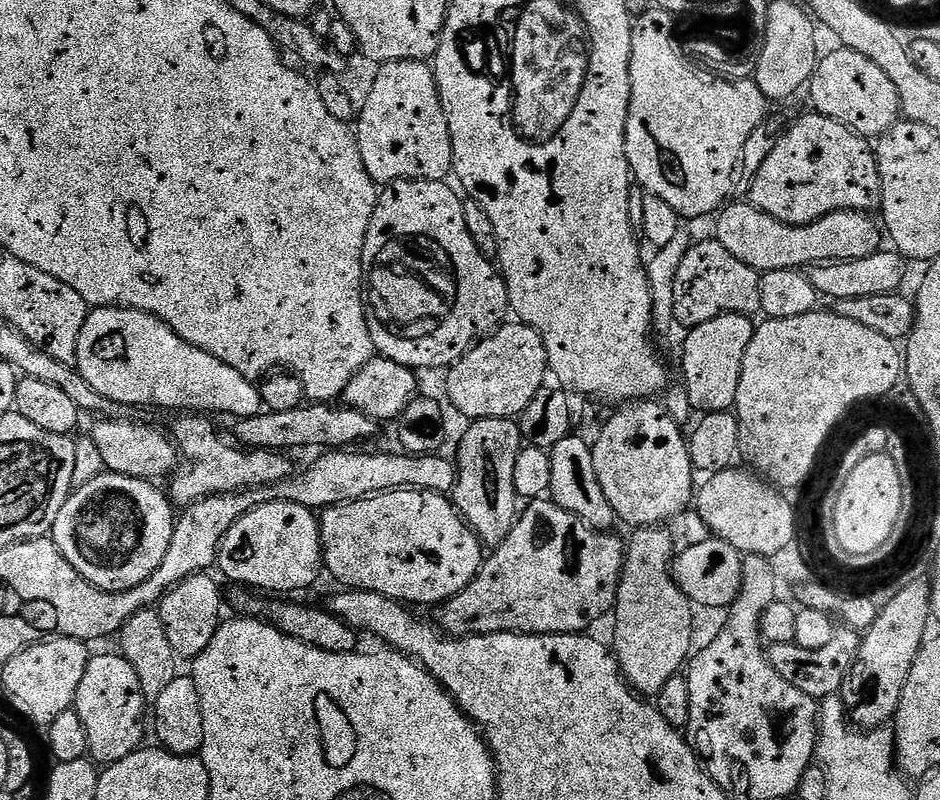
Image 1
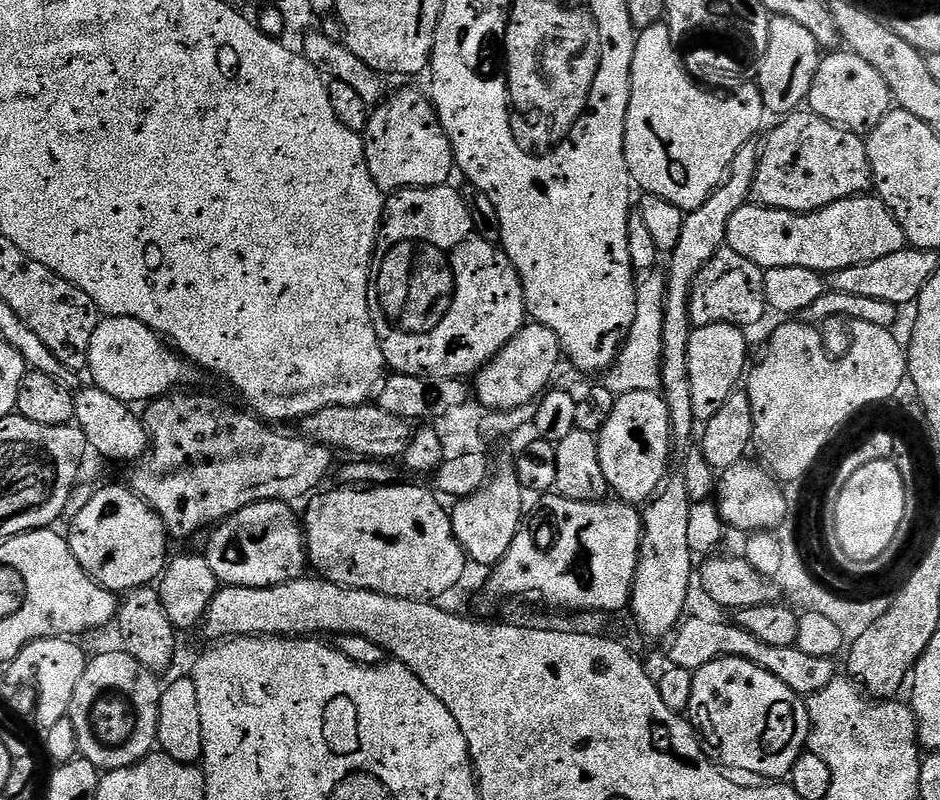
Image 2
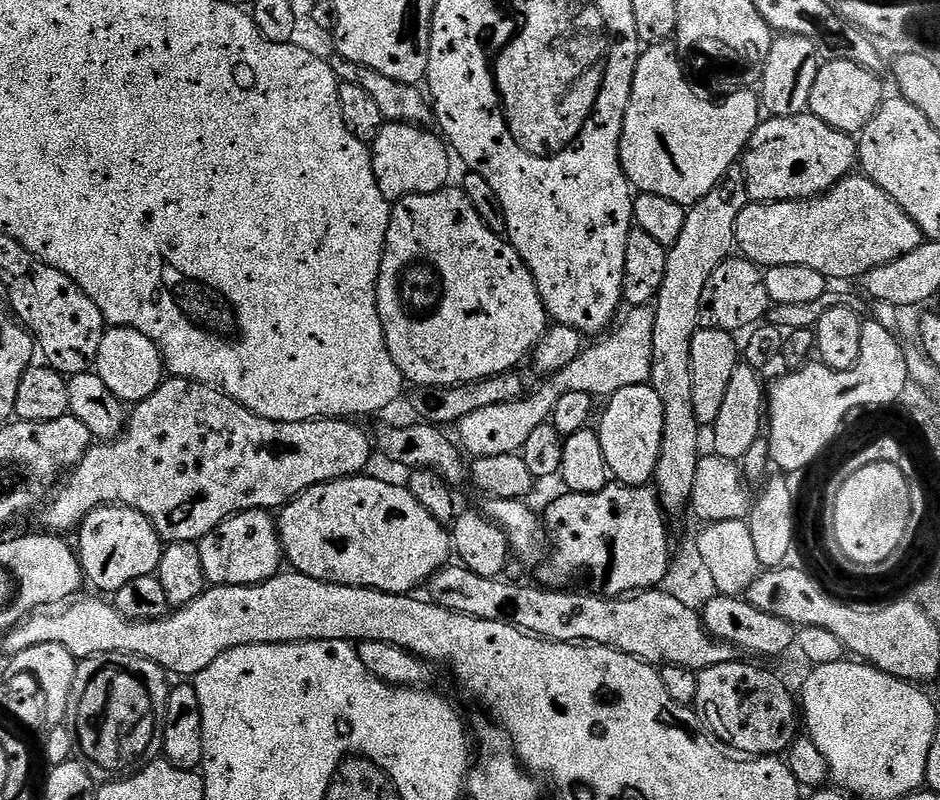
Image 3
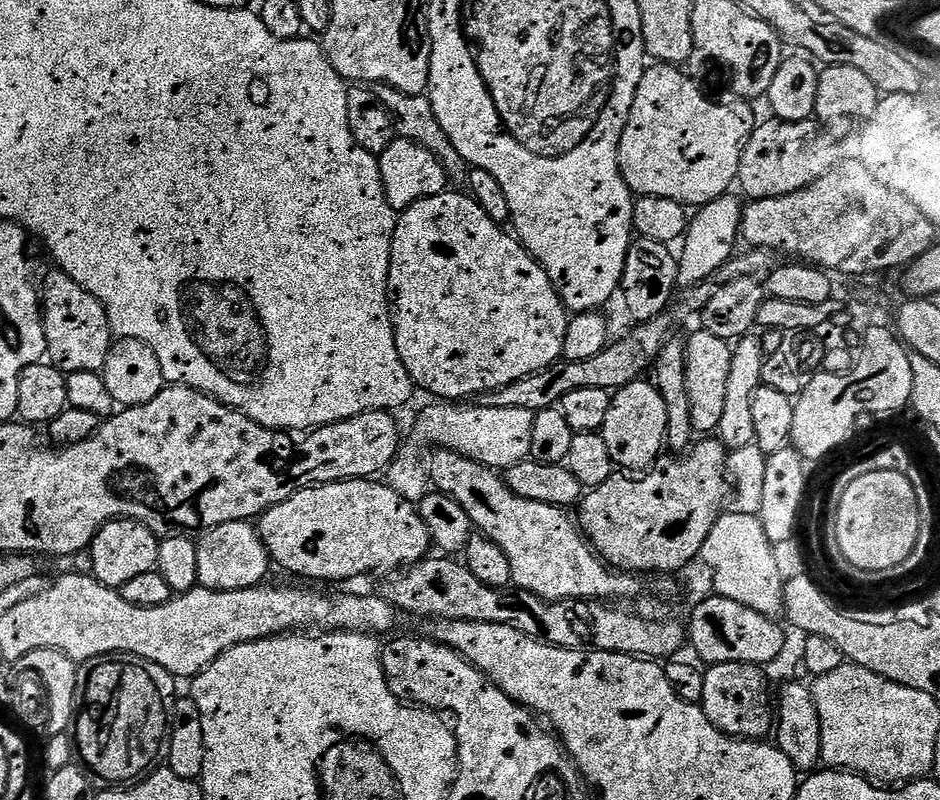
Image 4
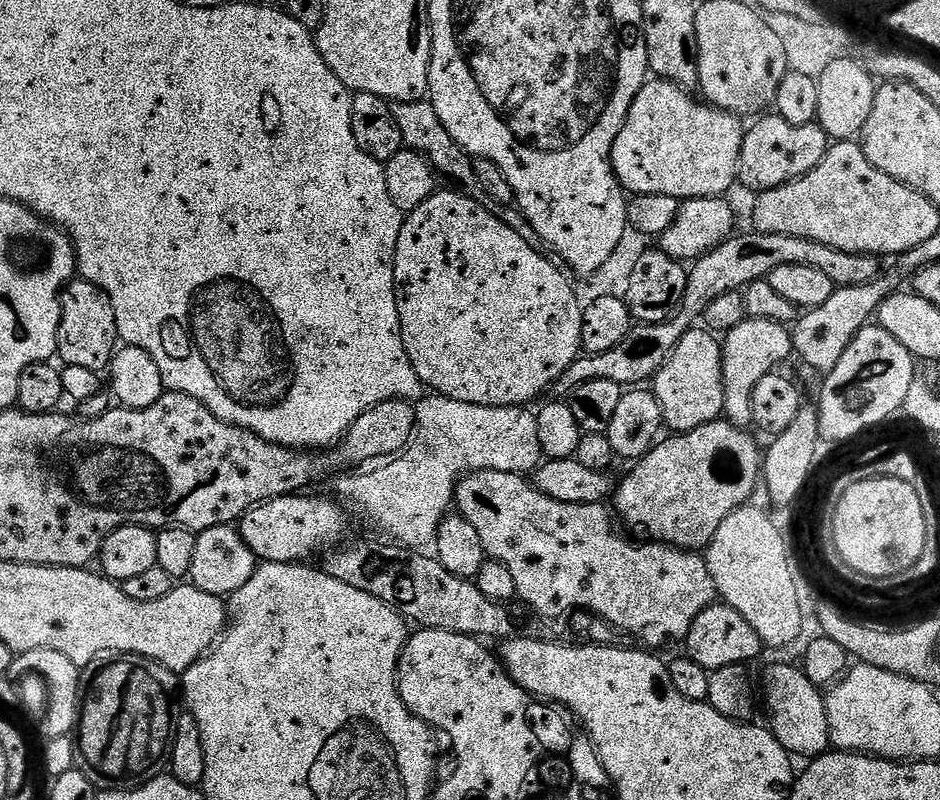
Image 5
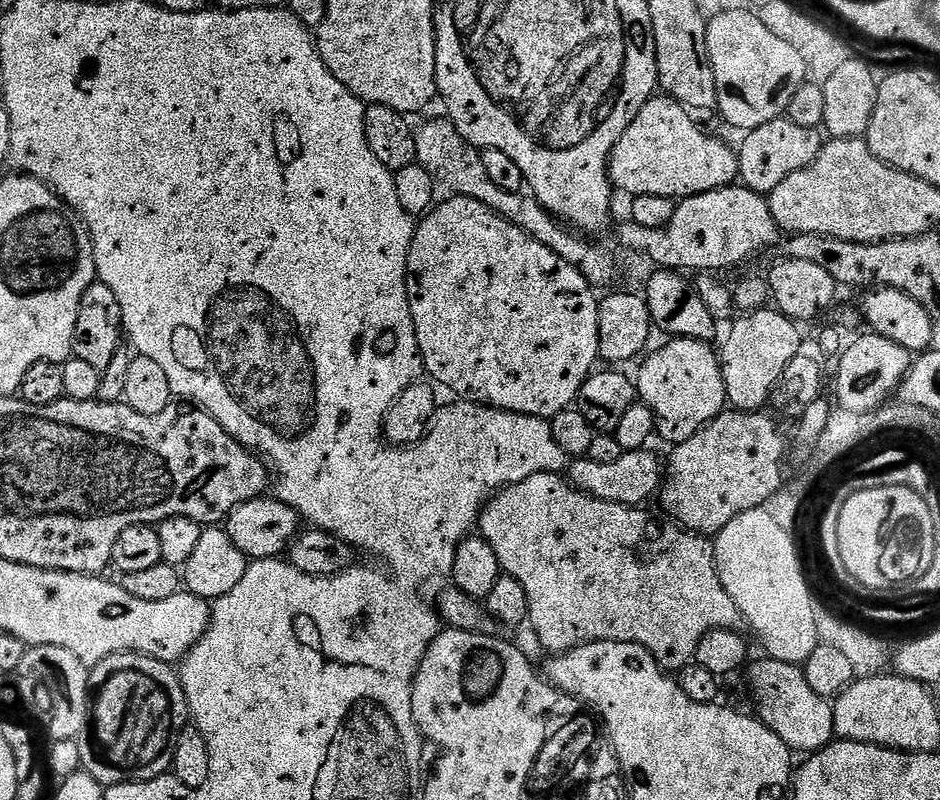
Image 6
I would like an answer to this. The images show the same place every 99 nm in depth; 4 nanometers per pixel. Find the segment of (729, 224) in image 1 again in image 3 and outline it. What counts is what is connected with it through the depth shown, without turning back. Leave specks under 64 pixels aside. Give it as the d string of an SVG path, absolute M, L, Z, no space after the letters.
M853 174L840 180L831 188L830 191L822 196L814 196L810 200L787 200L786 202L774 202L773 204L757 204L755 202L748 203L742 210L742 214L738 214L738 222L736 223L736 248L739 255L744 259L760 265L761 269L767 270L774 266L810 266L810 270L818 270L818 274L828 277L829 281L836 280L852 280L862 278L870 270L874 270L878 266L886 266L886 262L894 262L894 258L902 258L902 254L910 254L910 250L914 250L922 242L922 237L918 226L910 218L910 214L906 214L906 210L902 210L902 206L898 206L898 202L894 202L894 198L890 198L886 194L886 190L878 187L873 180L868 179L863 174Z

